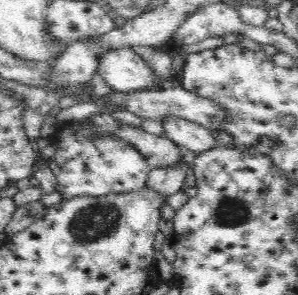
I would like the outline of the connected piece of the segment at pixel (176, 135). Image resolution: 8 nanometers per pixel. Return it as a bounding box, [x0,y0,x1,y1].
[162,115,220,155]

